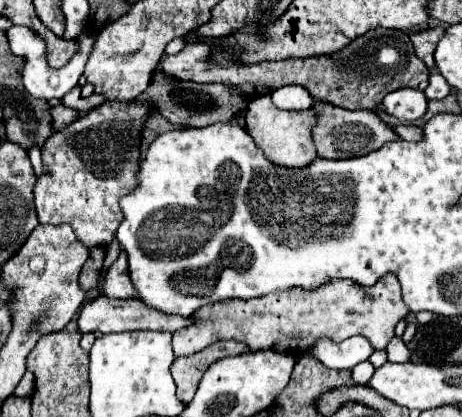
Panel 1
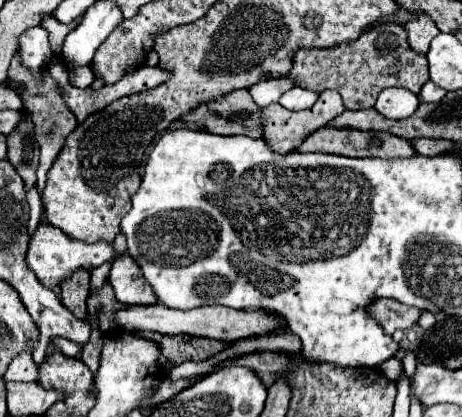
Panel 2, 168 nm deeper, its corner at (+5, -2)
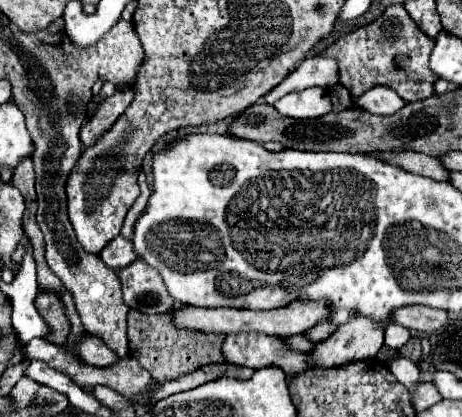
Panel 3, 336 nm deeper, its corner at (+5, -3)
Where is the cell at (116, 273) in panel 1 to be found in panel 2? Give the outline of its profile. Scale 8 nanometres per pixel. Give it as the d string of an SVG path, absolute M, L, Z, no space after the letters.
M119 255L113 261L109 283L115 291L115 299L125 305L153 305L157 301L153 289L145 281L139 265L127 255Z

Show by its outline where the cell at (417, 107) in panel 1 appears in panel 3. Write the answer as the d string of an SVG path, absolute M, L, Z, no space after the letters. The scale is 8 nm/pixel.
M375 86L367 90L363 96L357 96L353 104L371 114L393 114L405 106L405 102L397 96L397 92L387 86Z

